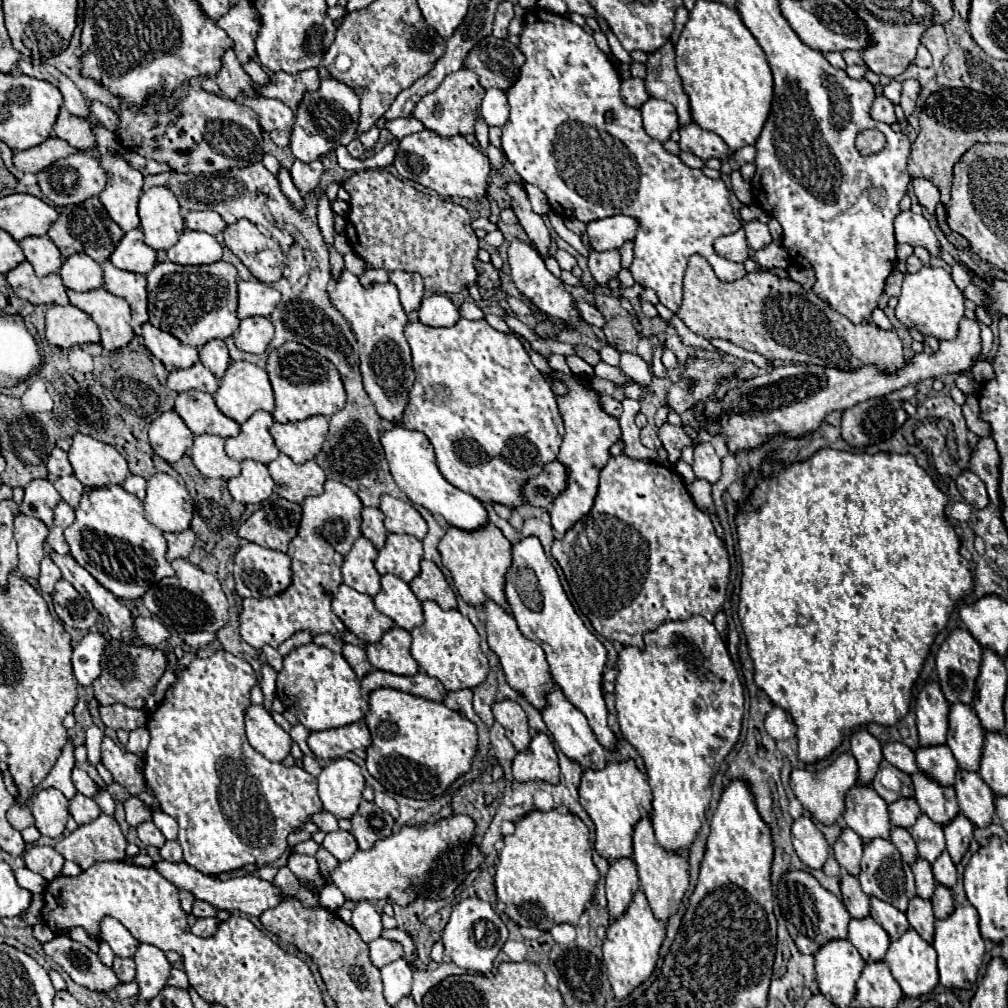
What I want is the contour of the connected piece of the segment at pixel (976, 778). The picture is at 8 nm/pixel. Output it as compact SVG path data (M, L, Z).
M958 770L954 788L956 788L960 812L974 826L980 826L980 828L988 826L992 822L992 812L994 812L994 792L980 778L980 774Z

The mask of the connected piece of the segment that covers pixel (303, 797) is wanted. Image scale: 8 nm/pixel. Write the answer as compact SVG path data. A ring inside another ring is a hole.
M166 650L168 652L168 662L170 662L170 670L174 672L176 676L176 684L166 692L162 704L158 706L158 710L154 710L148 718L148 732L150 732L150 744L148 744L148 750L144 754L144 778L148 782L148 786L154 790L154 798L158 800L160 808L172 816L178 826L180 826L180 834L178 834L178 844L182 846L184 850L184 862L188 862L190 866L194 866L198 872L206 874L206 876L216 876L216 874L222 874L222 872L230 872L230 870L236 870L236 868L242 868L242 866L248 866L248 864L256 864L260 860L260 866L266 866L266 864L272 864L274 860L278 860L286 848L288 848L288 834L292 834L296 828L312 822L312 816L318 814L318 812L324 812L324 806L318 798L318 786L316 786L316 778L312 774L308 774L304 768L300 766L284 766L282 762L270 762L268 758L264 758L262 754L258 754L250 742L246 740L246 734L244 734L244 708L250 704L250 690L252 686L258 682L256 680L256 674L252 670L252 666L236 656L232 656L230 652L224 652L224 650L218 650L214 656L210 658L198 658L194 662L190 662L186 668L180 668L178 666L178 658L174 656L174 652Z

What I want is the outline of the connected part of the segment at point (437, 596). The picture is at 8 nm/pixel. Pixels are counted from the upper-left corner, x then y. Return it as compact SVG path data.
M422 560L420 568L422 568L420 574L410 582L410 588L416 594L416 598L420 602L434 600L444 610L456 608L456 594L446 582L446 576L442 574L442 570L434 562L428 562L428 560Z

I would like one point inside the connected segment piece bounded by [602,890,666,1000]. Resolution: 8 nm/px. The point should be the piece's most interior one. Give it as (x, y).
(631, 944)

